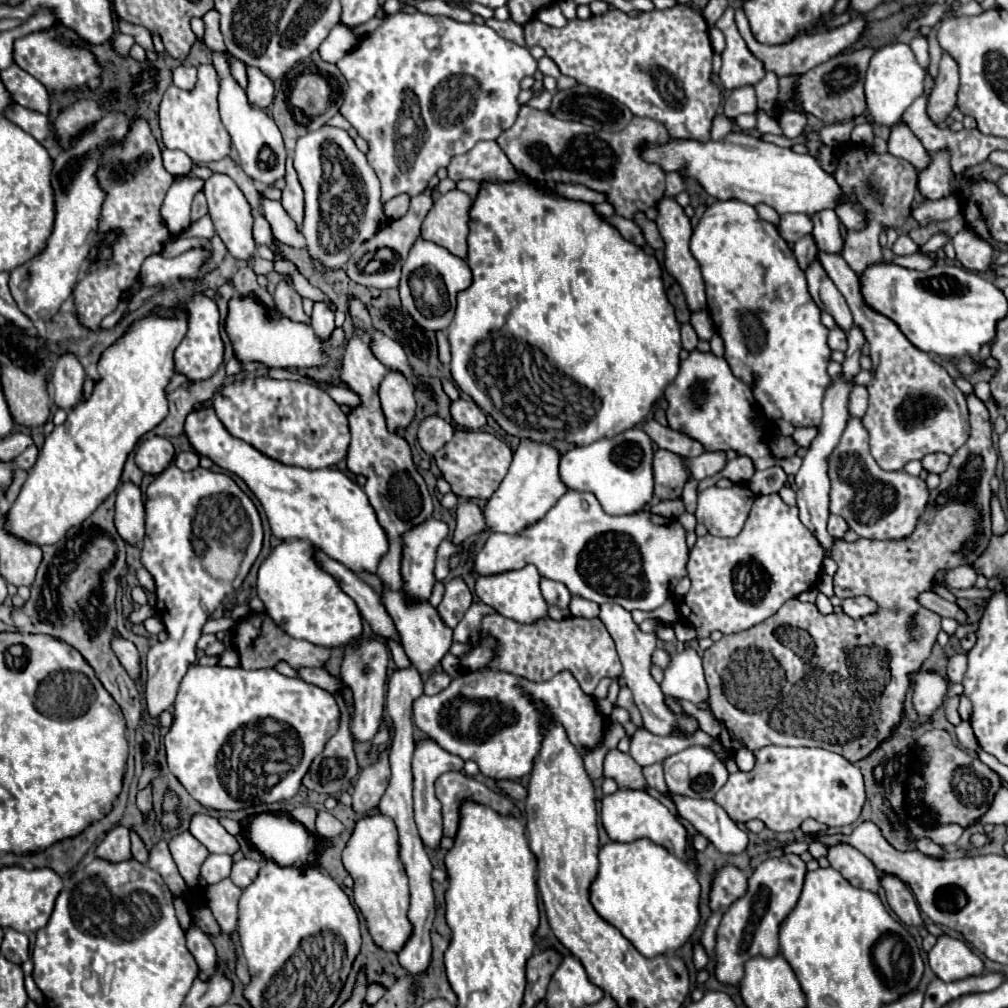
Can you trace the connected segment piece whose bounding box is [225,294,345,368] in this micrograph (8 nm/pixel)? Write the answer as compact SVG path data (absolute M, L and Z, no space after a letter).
M235 294L229 302L229 316L225 326L233 350L243 362L259 360L269 368L313 368L323 366L331 360L333 352L341 350L345 346L345 336L341 328L335 328L329 342L321 342L313 328L307 324L291 322L287 318L281 318L279 314L275 318L267 316L267 310L253 298L253 296L241 296Z

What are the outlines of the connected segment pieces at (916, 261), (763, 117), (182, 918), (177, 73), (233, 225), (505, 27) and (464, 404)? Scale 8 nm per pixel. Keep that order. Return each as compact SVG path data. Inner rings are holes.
M911 254L911 256L891 256L891 264L897 266L905 266L905 268L915 268L915 270L927 270L931 268L935 262L927 256L921 254Z
M759 109L757 112L756 128L759 132L766 134L771 133L774 135L782 136L783 132L776 119L771 118L764 111Z
M175 898L175 912L177 912L177 918L179 918L181 928L183 930L189 930L191 916L189 916L189 910L187 910L187 904L183 902L183 898Z
M181 64L181 66L177 66L173 70L173 84L177 88L181 88L181 90L193 90L195 82L197 82L197 70L193 66Z
M215 174L209 180L205 180L205 198L207 198L207 206L209 206L209 216L213 220L215 232L219 234L219 238L223 240L223 244L227 246L229 254L237 260L245 260L251 262L257 250L257 244L253 240L253 216L251 216L251 206L245 200L243 192L237 188L237 184L225 176L225 174Z
M491 18L489 26L501 36L501 38L507 38L519 46L523 46L523 32L521 32L521 26L515 24L513 20L505 20L505 22L499 22L495 18Z
M455 400L449 406L451 418L457 426L467 428L467 430L479 430L481 426L485 426L485 414L479 410L479 406L473 400Z

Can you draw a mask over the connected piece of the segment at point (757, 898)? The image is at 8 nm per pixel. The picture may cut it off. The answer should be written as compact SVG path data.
M783 854L781 858L765 860L749 878L749 890L743 898L733 902L723 914L717 928L717 980L725 984L739 984L745 960L761 954L775 956L779 950L779 928L795 908L805 880L805 862L797 854Z

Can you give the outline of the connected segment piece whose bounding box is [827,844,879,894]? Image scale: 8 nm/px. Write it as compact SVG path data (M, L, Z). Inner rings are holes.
M839 844L839 846L829 848L827 860L831 868L841 872L841 876L847 878L847 882L851 882L851 886L877 894L879 890L877 868L859 850L847 844Z

